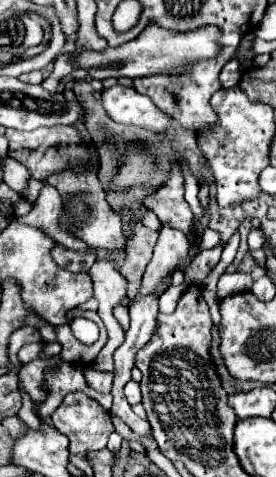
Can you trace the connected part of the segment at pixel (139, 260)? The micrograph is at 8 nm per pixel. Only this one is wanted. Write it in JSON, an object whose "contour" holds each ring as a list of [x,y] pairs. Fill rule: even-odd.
{"contour":[[[134,221],[128,225],[130,225],[130,239],[126,245],[126,261],[120,273],[124,275],[124,279],[130,279],[134,289],[140,289],[144,269],[152,257],[152,249],[158,239],[158,231],[150,231],[140,221]],[[134,267],[140,267],[140,269],[134,269]]]}

